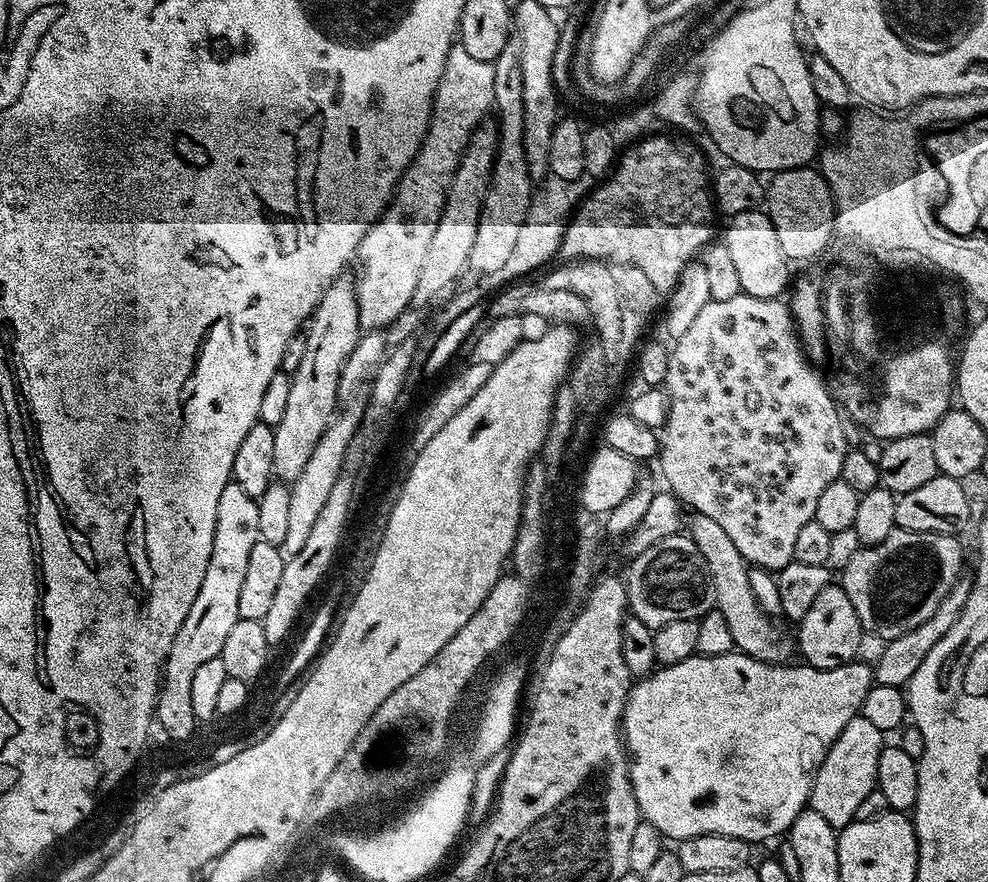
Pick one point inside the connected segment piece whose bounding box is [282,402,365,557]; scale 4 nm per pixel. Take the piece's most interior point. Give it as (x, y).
(309, 491)

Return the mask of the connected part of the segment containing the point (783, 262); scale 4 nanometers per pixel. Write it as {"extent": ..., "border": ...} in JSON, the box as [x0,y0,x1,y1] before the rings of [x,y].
{"extent":[722,211,790,300],"border":[[[767,211],[743,212],[731,217],[727,223],[728,229],[722,236],[722,243],[726,246],[726,250],[730,250],[738,279],[742,281],[741,293],[745,296],[770,298],[771,300],[783,297],[789,287],[788,268],[790,268],[790,261],[786,258],[786,254],[782,254],[778,233],[775,232]]]}

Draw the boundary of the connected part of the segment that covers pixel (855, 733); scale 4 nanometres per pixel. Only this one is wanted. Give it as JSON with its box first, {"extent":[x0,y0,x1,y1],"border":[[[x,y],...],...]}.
{"extent":[808,716,886,830],"border":[[[855,716],[846,722],[842,734],[830,746],[826,758],[820,763],[812,778],[812,793],[808,795],[808,804],[830,826],[837,830],[843,830],[856,819],[858,806],[862,806],[862,798],[866,794],[877,791],[876,775],[878,774],[878,754],[886,746],[885,733],[878,730],[878,726],[872,725],[864,716]]]}

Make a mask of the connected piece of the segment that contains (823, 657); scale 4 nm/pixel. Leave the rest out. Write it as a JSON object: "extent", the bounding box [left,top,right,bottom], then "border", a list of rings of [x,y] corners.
{"extent":[798,582,862,668],"border":[[[832,582],[824,588],[800,621],[798,621],[798,652],[803,663],[810,668],[833,668],[848,664],[857,659],[860,653],[860,636],[862,629],[858,614],[854,614],[854,606],[850,606],[850,598],[846,598],[843,587]]]}

